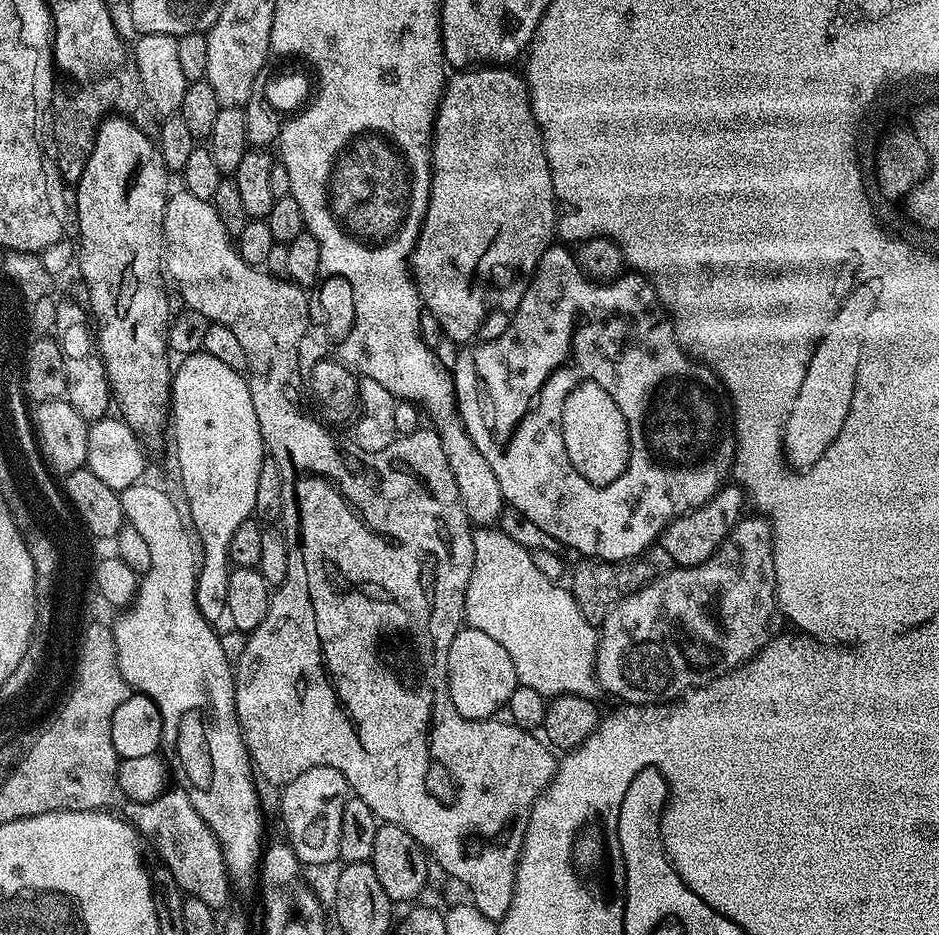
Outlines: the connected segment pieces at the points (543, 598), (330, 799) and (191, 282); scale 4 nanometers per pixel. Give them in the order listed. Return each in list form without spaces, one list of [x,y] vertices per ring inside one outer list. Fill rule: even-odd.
[[[480,526],[475,529],[472,537],[474,542],[474,566],[470,574],[470,582],[466,590],[466,602],[464,603],[464,619],[467,627],[476,628],[483,634],[488,634],[494,638],[495,642],[503,647],[510,654],[510,658],[514,662],[514,670],[517,672],[517,677],[520,680],[520,686],[530,687],[533,690],[538,690],[546,698],[555,698],[557,696],[576,695],[585,697],[595,697],[595,692],[598,692],[598,681],[596,679],[596,648],[598,645],[598,632],[592,626],[587,618],[583,616],[582,610],[579,608],[578,602],[573,594],[563,583],[546,578],[546,574],[542,574],[542,570],[538,570],[538,566],[534,566],[534,558],[528,549],[523,548],[504,532],[500,531],[496,526]]]
[[[311,768],[306,770],[306,774],[300,774],[298,778],[283,785],[284,797],[280,800],[280,808],[288,819],[284,824],[288,831],[286,840],[292,845],[301,865],[332,864],[340,860],[339,840],[342,838],[342,826],[338,822],[320,824],[320,812],[336,812],[338,806],[344,804],[348,791],[349,786],[342,773],[332,768]],[[331,784],[336,784],[336,788],[331,788]]]
[[[187,190],[173,191],[168,198],[166,214],[164,215],[164,242],[166,245],[166,272],[176,279],[180,287],[180,296],[187,307],[206,314],[208,321],[214,324],[225,324],[238,334],[238,342],[242,342],[242,350],[246,350],[248,366],[246,379],[252,388],[254,398],[254,414],[258,414],[258,426],[264,439],[264,447],[269,453],[276,448],[298,450],[296,442],[302,438],[320,436],[324,444],[328,442],[324,432],[316,424],[306,420],[308,416],[302,410],[299,402],[300,382],[296,369],[302,363],[300,343],[308,332],[308,295],[305,289],[293,284],[287,278],[279,280],[263,267],[248,264],[240,256],[239,247],[234,243],[224,219],[216,213],[215,203],[211,199],[203,200]]]

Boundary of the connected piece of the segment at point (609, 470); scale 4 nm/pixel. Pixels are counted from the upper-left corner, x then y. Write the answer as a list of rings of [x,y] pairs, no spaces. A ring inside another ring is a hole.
[[[584,378],[576,386],[560,388],[560,392],[572,392],[572,396],[568,396],[568,400],[564,400],[565,413],[563,417],[568,420],[566,422],[566,438],[568,446],[570,446],[572,460],[578,464],[578,468],[590,480],[611,482],[618,468],[616,455],[619,452],[621,455],[622,452],[621,441],[620,444],[616,441],[616,431],[621,431],[622,421],[614,393],[607,389],[597,388],[592,382],[594,380]]]

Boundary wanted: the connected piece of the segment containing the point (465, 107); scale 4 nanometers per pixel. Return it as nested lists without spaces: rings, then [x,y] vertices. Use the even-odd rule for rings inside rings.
[[[469,66],[453,71],[444,85],[444,96],[440,99],[440,109],[436,112],[436,127],[432,129],[432,189],[424,224],[420,227],[420,236],[416,239],[412,251],[410,267],[423,307],[432,312],[434,318],[438,318],[441,333],[457,346],[464,346],[479,330],[480,323],[487,318],[488,312],[495,308],[514,310],[520,305],[533,276],[536,275],[536,267],[542,254],[546,254],[546,250],[552,247],[558,232],[558,201],[552,181],[552,167],[548,164],[548,155],[544,149],[544,135],[534,118],[528,81],[521,73],[519,76],[518,73],[511,72],[512,70],[508,66]]]

